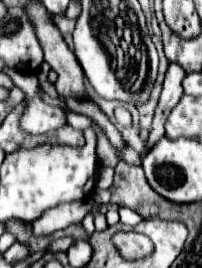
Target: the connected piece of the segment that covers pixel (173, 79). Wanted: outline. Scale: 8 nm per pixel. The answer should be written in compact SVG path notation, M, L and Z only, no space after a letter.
M171 62L169 68L167 68L163 92L161 92L161 98L159 98L159 104L157 104L157 110L155 110L153 128L151 128L149 140L145 142L145 148L147 148L147 150L149 150L161 136L165 136L163 124L165 124L171 108L177 106L179 98L183 96L183 86L181 86L181 80L183 80L183 78L185 78L185 70L183 70L181 66L177 66L175 62Z

